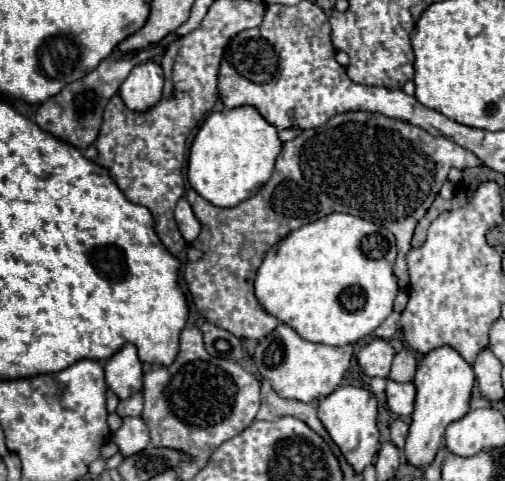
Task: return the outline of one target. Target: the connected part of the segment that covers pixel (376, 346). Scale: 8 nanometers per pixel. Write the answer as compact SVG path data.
M373 339L359 351L357 361L365 375L387 377L393 357L395 357L395 349L385 339Z

